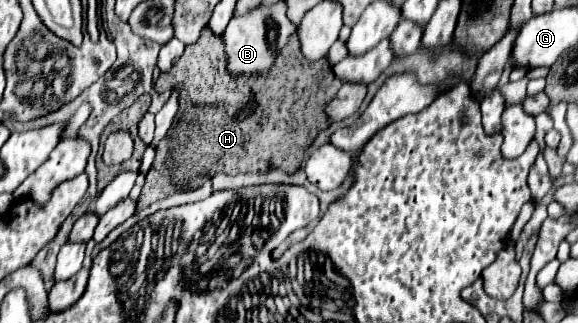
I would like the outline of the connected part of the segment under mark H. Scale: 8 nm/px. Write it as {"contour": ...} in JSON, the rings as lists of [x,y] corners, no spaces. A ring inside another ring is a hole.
{"contour":[[[203,29],[199,41],[185,47],[179,61],[155,81],[155,91],[171,91],[175,87],[183,91],[173,125],[155,149],[155,161],[145,177],[137,211],[153,201],[165,199],[173,189],[189,183],[189,179],[213,177],[219,171],[239,175],[279,169],[291,175],[301,167],[307,147],[329,127],[325,105],[335,97],[341,81],[333,75],[325,59],[309,63],[301,55],[295,33],[275,59],[267,77],[239,77],[239,81],[235,81],[227,77],[225,61],[221,37]],[[165,159],[179,161],[165,163]]]}

